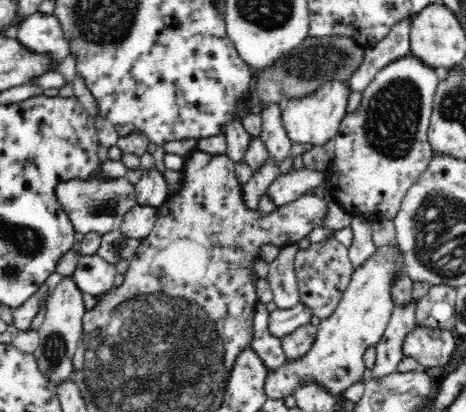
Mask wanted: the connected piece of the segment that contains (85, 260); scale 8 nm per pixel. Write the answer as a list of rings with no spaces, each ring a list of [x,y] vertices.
[[[98,253],[80,255],[72,275],[83,293],[88,292],[96,298],[114,288],[114,276],[116,276],[115,264],[104,260]]]

